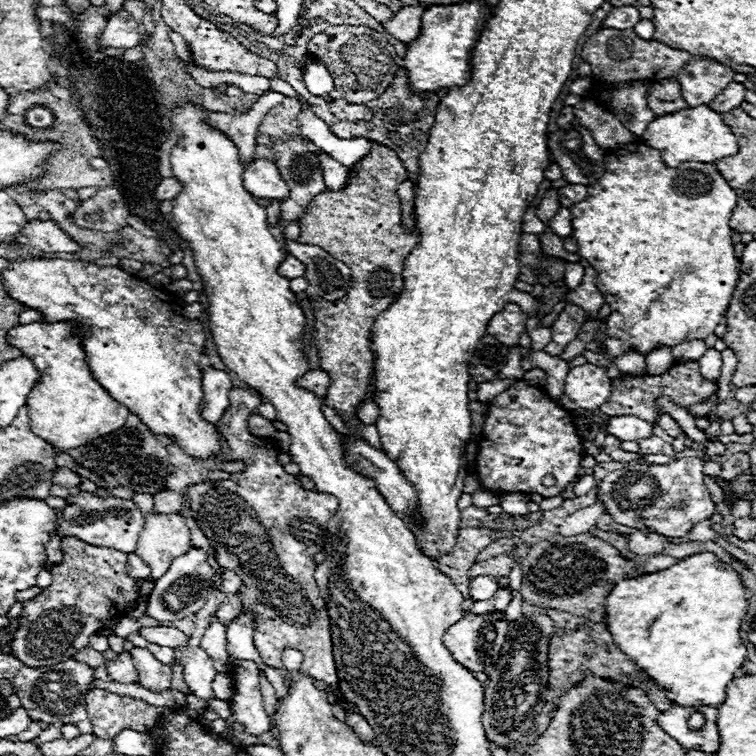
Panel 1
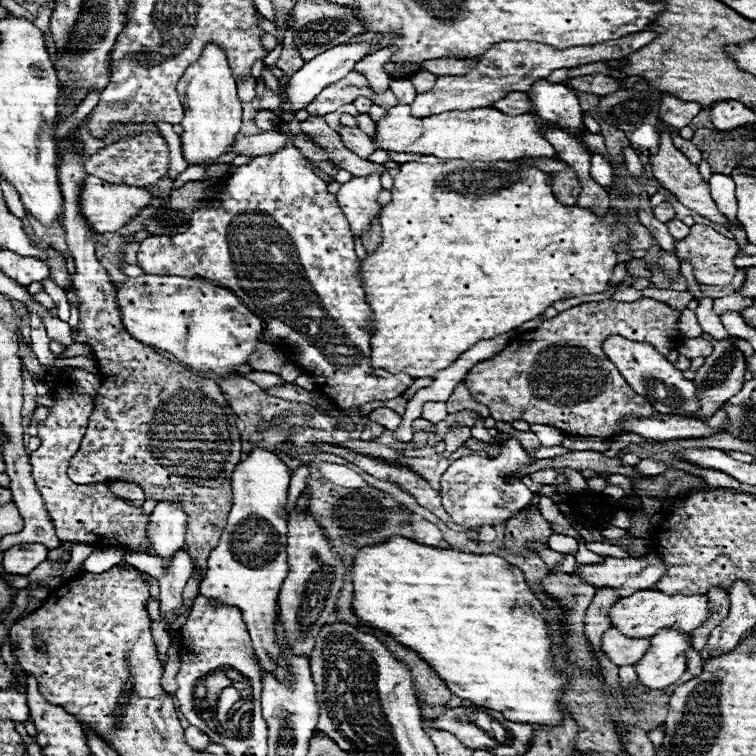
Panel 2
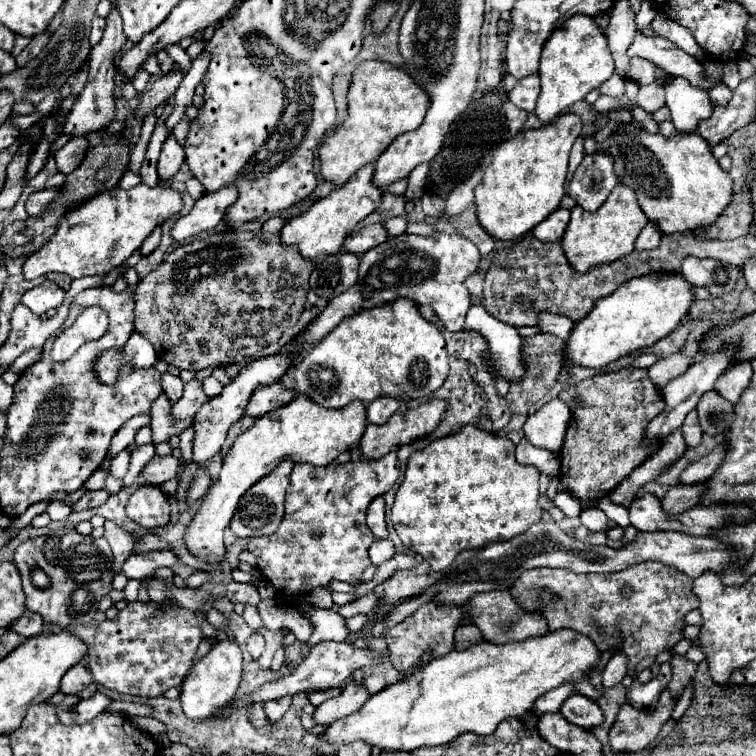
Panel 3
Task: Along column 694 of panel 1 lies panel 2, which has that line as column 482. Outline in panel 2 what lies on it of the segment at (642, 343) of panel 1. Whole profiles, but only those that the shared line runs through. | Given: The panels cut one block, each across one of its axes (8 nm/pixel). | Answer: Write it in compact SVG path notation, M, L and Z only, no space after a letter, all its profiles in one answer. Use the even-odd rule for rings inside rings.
M420 156L414 162L402 164L398 176L392 186L392 202L382 206L380 224L382 224L382 244L376 252L368 254L360 260L360 280L364 282L364 292L368 306L372 308L372 366L384 368L388 372L406 372L412 378L434 376L436 372L448 368L460 354L472 348L480 340L494 338L498 334L510 332L524 322L536 318L556 300L574 298L574 296L590 296L606 290L606 284L616 266L614 246L628 240L628 230L624 224L614 224L616 216L610 210L602 220L594 216L590 210L580 206L562 206L550 188L552 176L538 168L520 168L520 162L466 162L466 160L436 160L436 156Z

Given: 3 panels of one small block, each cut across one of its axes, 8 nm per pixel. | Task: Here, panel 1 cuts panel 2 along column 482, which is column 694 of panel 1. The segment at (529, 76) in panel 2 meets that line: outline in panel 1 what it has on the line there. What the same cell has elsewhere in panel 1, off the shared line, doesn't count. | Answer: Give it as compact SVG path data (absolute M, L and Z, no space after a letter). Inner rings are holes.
M692 56L692 60L684 64L684 70L676 74L676 80L682 86L684 100L694 108L712 102L734 82L734 70L708 56Z

